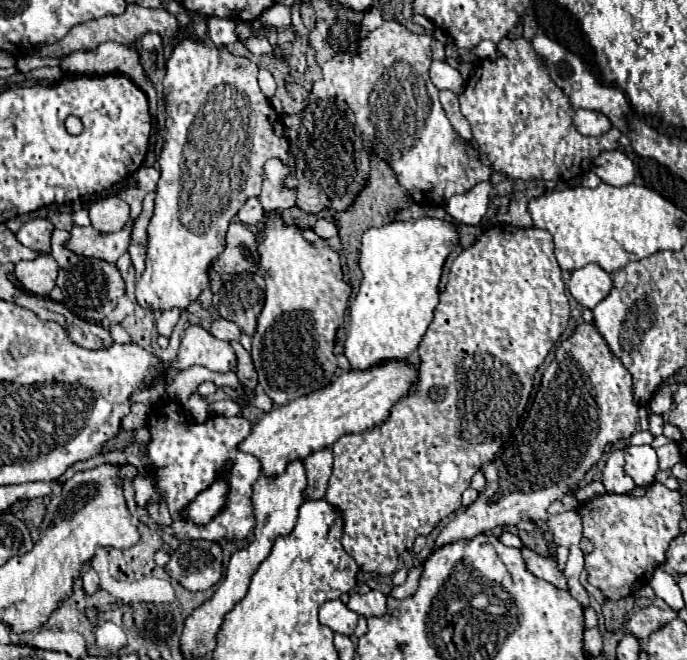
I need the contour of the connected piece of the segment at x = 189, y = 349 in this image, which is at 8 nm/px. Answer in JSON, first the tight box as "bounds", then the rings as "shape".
{"bounds":[172,323,236,373],"shape":[[[194,323],[186,329],[180,343],[178,357],[172,363],[172,367],[180,371],[192,365],[202,365],[210,371],[228,373],[236,369],[236,355],[230,343],[216,339],[206,327]]]}

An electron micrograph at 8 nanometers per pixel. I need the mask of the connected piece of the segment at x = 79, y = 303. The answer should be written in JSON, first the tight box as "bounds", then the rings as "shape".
{"bounds":[52,229,124,323],"shape":[[[54,229],[52,233],[52,257],[56,259],[60,271],[56,285],[64,291],[64,305],[78,315],[80,319],[86,319],[90,323],[100,323],[104,317],[108,317],[114,307],[118,297],[124,295],[124,281],[116,265],[110,265],[102,259],[88,259],[82,255],[76,255],[68,249],[64,249],[64,241],[68,239],[68,231]]]}

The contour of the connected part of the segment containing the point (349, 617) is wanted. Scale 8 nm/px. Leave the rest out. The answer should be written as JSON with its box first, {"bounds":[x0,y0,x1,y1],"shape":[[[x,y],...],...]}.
{"bounds":[320,599,358,637],"shape":[[[334,599],[334,601],[326,601],[322,605],[320,623],[330,627],[334,633],[350,637],[358,623],[358,615],[354,611],[350,611],[340,599]]]}

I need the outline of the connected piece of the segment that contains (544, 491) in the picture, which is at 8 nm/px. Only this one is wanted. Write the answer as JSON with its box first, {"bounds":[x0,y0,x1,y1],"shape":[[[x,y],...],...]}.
{"bounds":[432,323,638,551],"shape":[[[592,323],[578,325],[574,335],[558,347],[554,361],[546,367],[520,435],[496,461],[484,465],[486,487],[468,509],[458,511],[442,529],[432,551],[448,543],[474,539],[498,525],[546,519],[550,503],[562,499],[584,479],[592,465],[602,459],[608,443],[628,439],[636,431],[638,407],[632,401],[630,373],[612,357],[606,341]]]}

